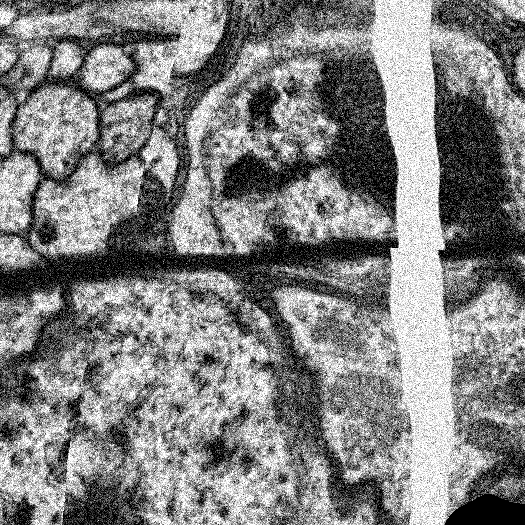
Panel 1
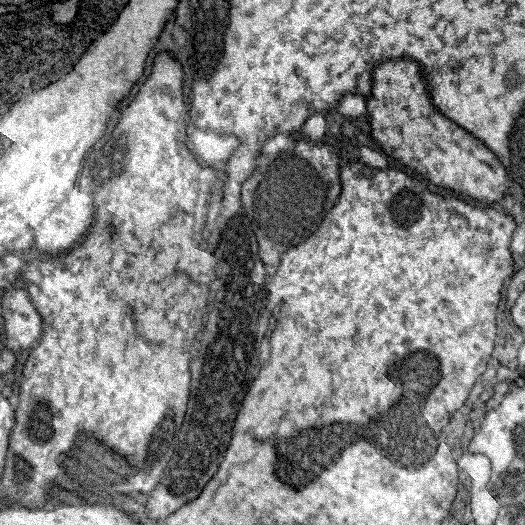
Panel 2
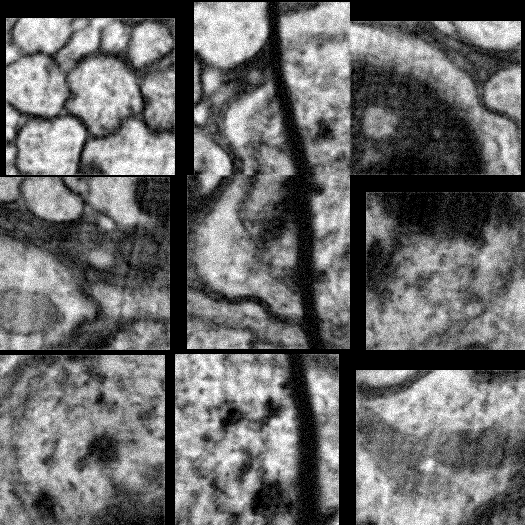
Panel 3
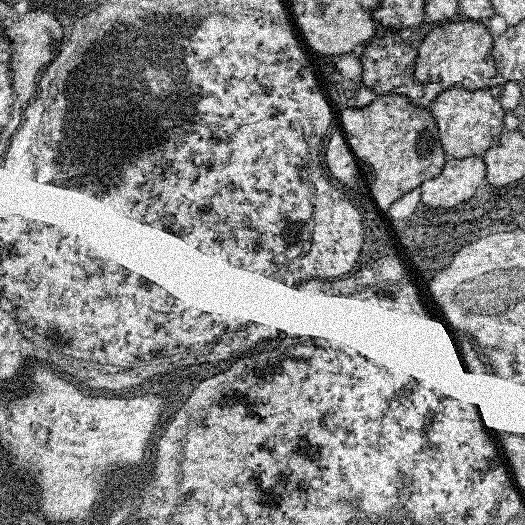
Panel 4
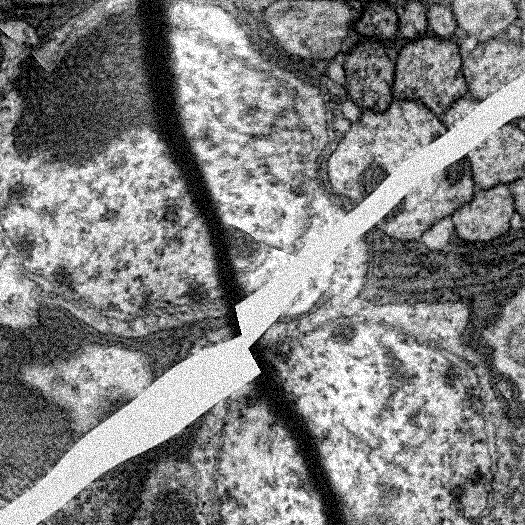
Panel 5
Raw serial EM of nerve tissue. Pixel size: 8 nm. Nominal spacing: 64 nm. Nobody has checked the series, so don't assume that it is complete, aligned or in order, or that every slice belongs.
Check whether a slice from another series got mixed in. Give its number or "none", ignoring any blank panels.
2

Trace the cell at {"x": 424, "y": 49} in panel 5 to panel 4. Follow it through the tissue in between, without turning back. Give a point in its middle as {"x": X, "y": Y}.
{"x": 457, "y": 54}

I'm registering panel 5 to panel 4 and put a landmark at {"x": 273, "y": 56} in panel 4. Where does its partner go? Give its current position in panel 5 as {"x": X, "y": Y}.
{"x": 196, "y": 74}

